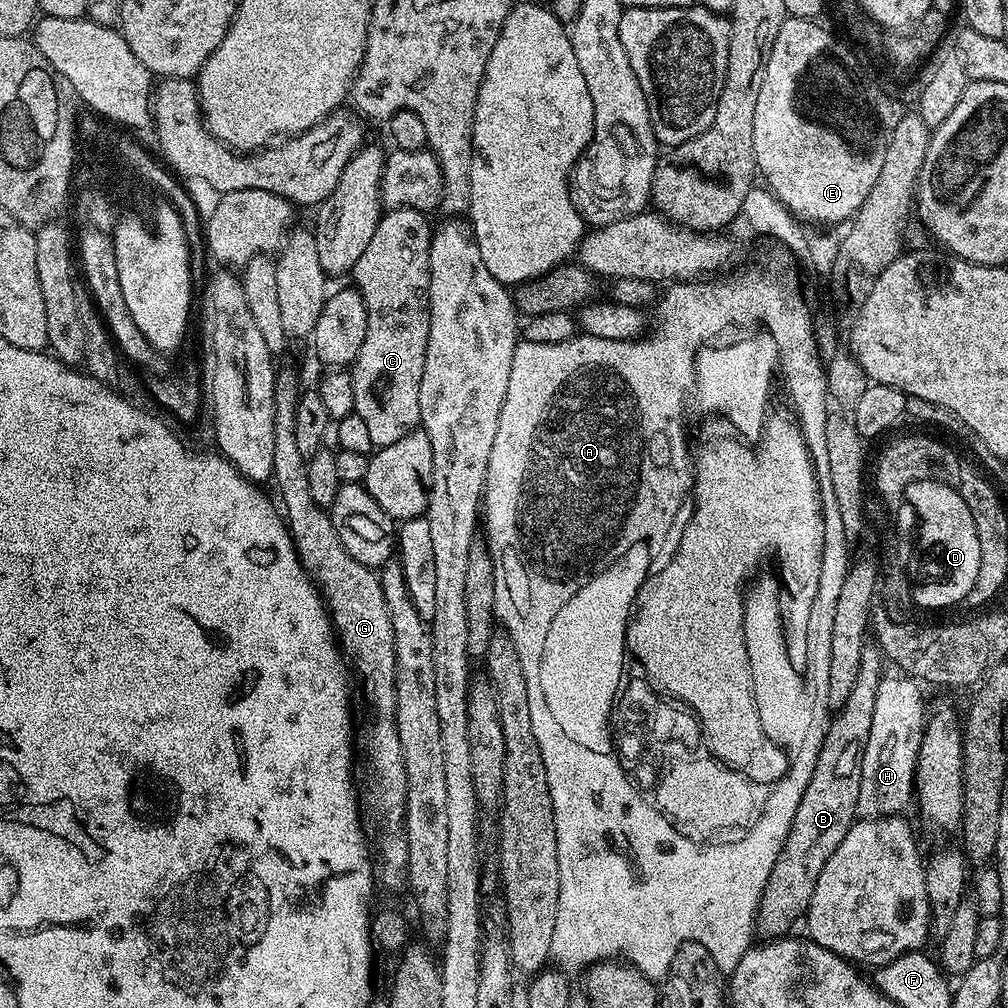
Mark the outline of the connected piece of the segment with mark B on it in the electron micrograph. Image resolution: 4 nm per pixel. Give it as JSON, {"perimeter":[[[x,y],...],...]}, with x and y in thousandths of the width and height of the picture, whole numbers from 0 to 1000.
{"perimeter":[[[859,641],[855,645],[855,658],[851,665],[851,674],[847,676],[843,692],[834,702],[828,703],[817,723],[817,735],[812,744],[812,756],[808,756],[808,768],[804,768],[804,776],[800,780],[800,788],[796,788],[796,796],[792,796],[792,804],[788,804],[788,815],[784,819],[784,827],[768,855],[768,863],[764,863],[764,871],[760,875],[760,883],[754,892],[754,902],[750,905],[749,924],[758,931],[778,931],[783,928],[786,916],[797,910],[804,899],[804,891],[808,891],[808,879],[812,879],[812,867],[815,867],[815,859],[823,855],[823,847],[835,839],[835,831],[843,823],[843,819],[851,813],[851,784],[855,780],[855,752],[859,748],[859,736],[863,736],[863,719],[867,713],[867,695],[871,689],[871,677],[878,666],[878,652],[872,642]]]}

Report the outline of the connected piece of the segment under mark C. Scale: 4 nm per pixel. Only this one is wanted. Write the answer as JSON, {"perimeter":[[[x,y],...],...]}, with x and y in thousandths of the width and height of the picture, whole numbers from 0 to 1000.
{"perimeter":[[[391,206],[378,213],[371,228],[371,236],[363,244],[359,256],[347,271],[348,281],[357,291],[363,304],[363,339],[348,362],[351,383],[352,412],[363,419],[367,438],[373,444],[387,442],[404,429],[414,428],[417,421],[415,403],[415,383],[419,383],[419,363],[423,363],[423,343],[427,335],[427,308],[425,289],[427,288],[427,240],[430,223],[425,223],[426,215],[415,208]]]}

